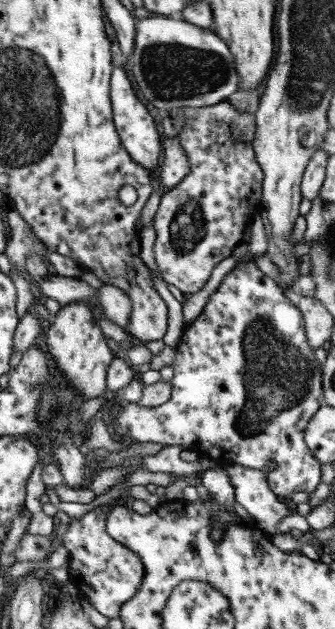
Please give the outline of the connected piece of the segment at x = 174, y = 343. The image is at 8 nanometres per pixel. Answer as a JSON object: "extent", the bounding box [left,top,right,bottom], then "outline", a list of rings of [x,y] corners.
{"extent":[152,272,188,350],"outline":[[[152,272],[152,277],[154,278],[157,290],[168,303],[170,312],[168,334],[163,341],[164,344],[176,350],[183,338],[184,328],[188,325],[188,323],[183,320],[183,303],[171,292],[168,287],[169,284],[161,279],[161,276]]]}

